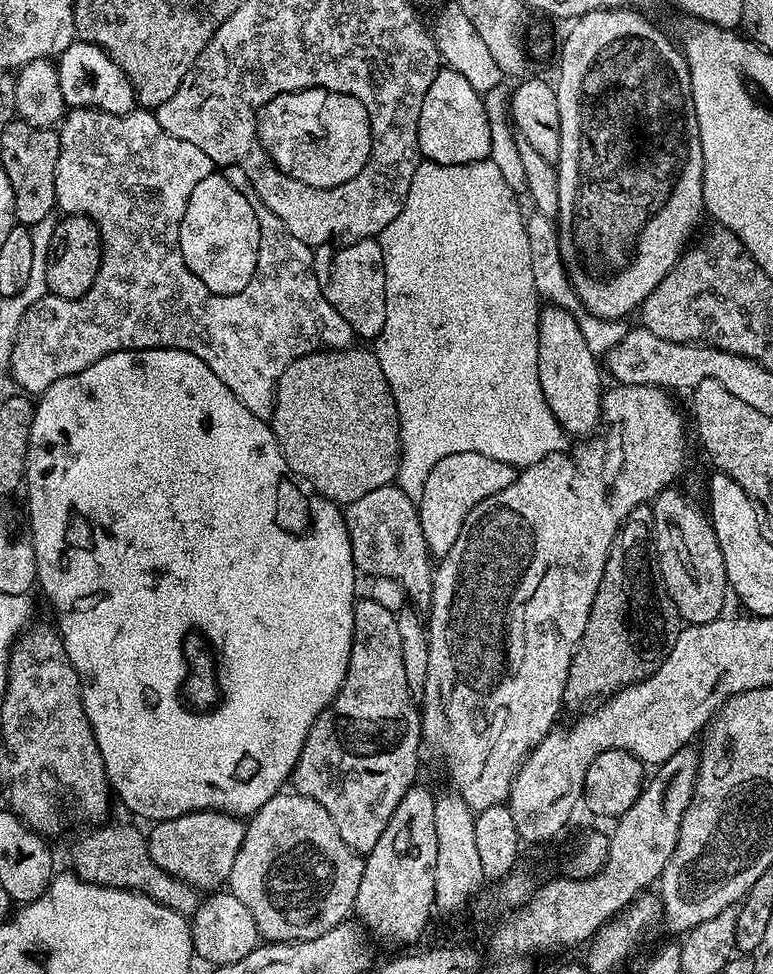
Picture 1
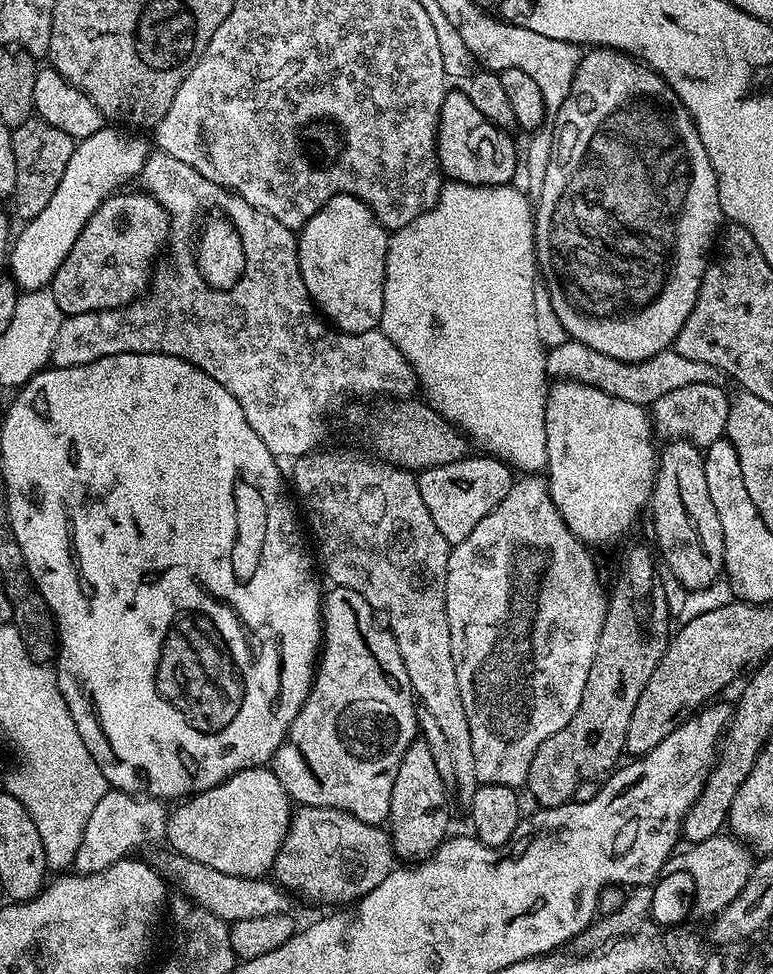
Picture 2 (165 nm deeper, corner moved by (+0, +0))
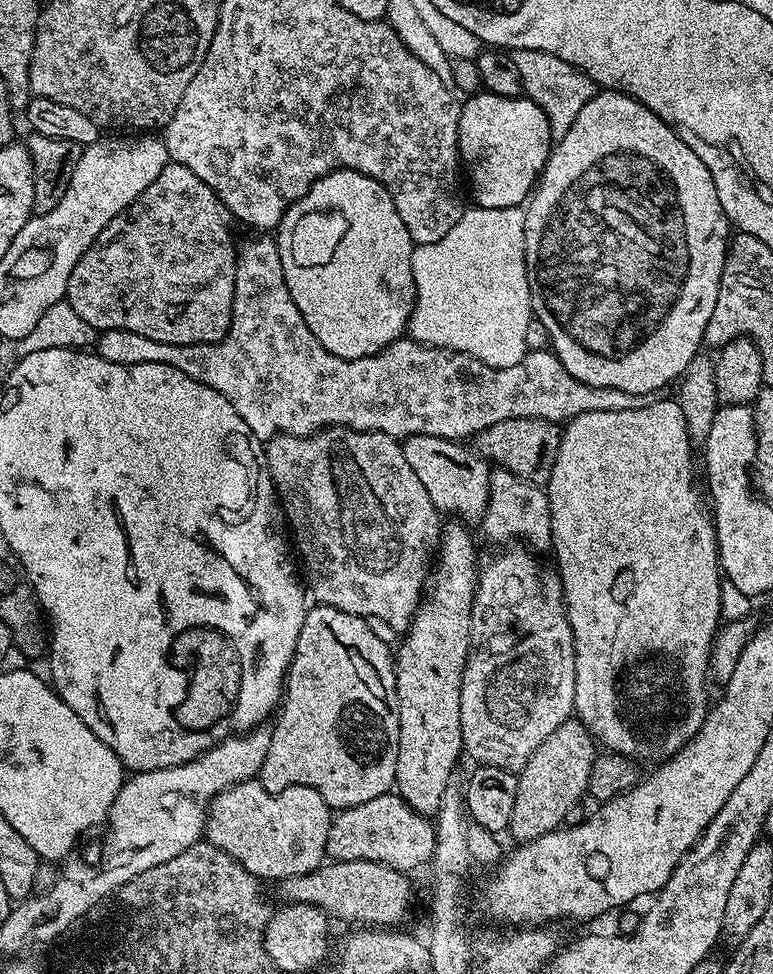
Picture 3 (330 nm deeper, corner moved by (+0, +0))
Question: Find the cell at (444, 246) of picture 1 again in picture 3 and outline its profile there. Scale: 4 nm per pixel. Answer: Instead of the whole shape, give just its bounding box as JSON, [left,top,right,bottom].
[407,206,534,368]

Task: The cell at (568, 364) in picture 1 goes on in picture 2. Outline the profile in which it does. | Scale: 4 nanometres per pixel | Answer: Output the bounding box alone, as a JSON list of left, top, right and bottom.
[546,378,658,544]

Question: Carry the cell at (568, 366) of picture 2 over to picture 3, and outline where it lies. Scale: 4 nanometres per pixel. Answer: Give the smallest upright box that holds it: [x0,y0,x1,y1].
[94,234,649,442]

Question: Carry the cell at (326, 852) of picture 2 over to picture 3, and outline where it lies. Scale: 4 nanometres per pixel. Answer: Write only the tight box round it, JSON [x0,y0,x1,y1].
[327,792,436,874]

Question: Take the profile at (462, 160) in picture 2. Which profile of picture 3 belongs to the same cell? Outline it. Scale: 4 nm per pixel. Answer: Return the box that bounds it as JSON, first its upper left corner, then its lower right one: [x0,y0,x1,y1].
[456,90,554,208]

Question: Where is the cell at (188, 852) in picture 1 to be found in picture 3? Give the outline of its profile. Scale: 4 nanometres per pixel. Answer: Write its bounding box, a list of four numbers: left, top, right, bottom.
[206,778,333,882]

